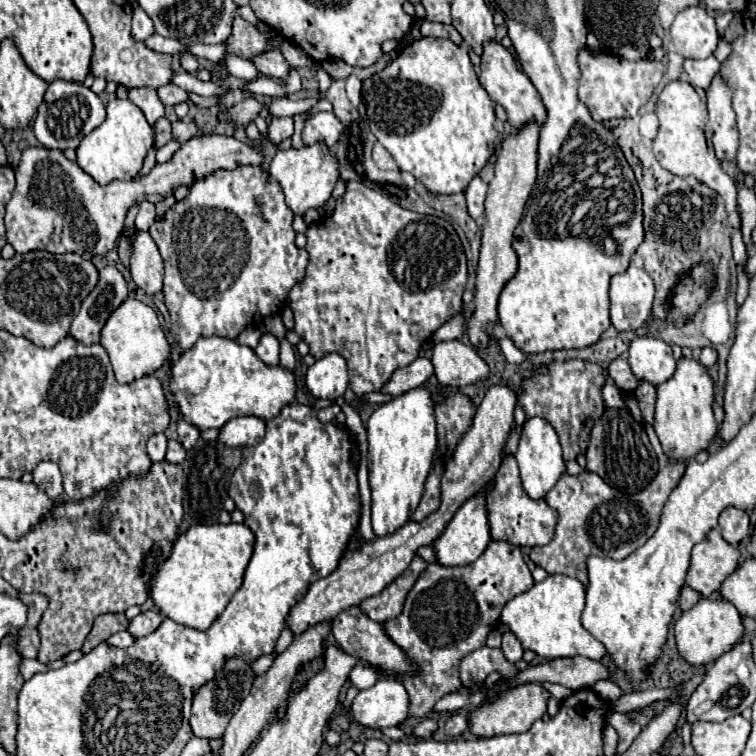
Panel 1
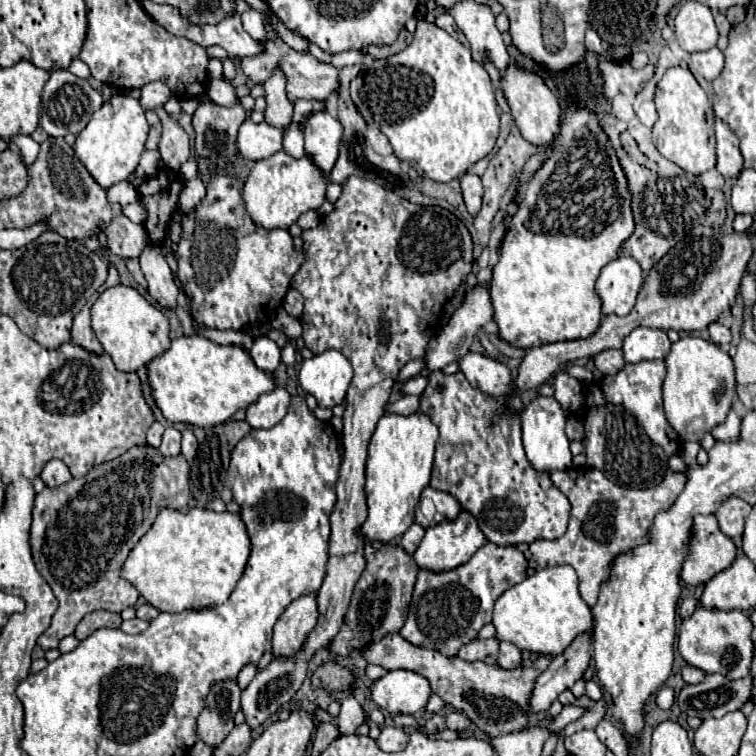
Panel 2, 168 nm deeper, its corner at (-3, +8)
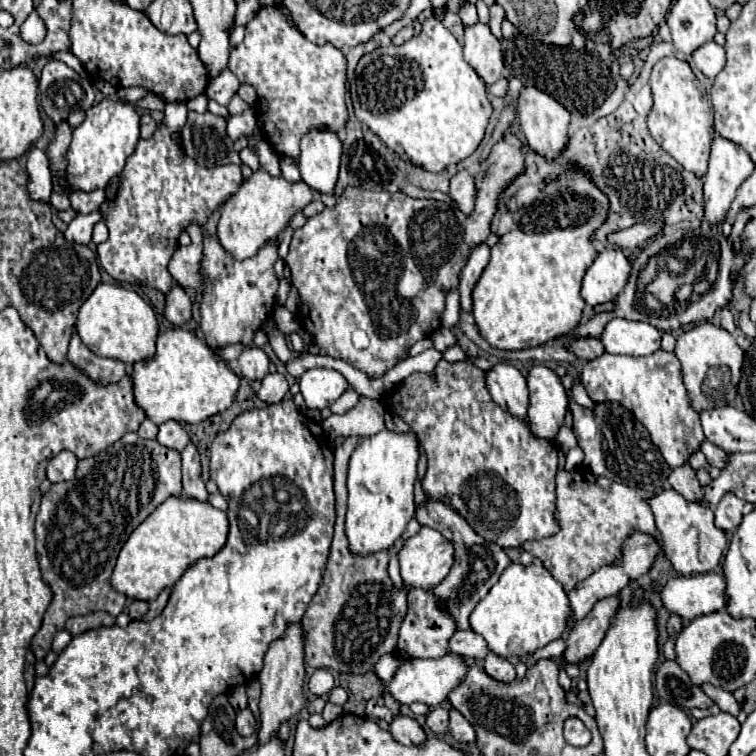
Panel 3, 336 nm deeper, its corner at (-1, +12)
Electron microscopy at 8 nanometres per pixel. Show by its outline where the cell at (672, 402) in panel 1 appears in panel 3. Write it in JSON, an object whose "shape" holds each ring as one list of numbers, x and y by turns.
{"shape":[[701,322,701,324,693,326,691,330,685,330,677,338,675,356,679,358,679,362,683,366,685,388,689,392,691,404,697,412,727,404,727,400,729,400,727,396,733,390,731,366,743,364,743,350,739,348,733,334,729,334,725,328,721,328,713,322]]}

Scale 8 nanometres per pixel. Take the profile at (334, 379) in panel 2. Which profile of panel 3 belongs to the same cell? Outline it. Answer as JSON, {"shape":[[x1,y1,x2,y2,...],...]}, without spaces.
{"shape":[[313,368,299,376,299,386,307,408,323,410,345,392,347,380,337,370]]}

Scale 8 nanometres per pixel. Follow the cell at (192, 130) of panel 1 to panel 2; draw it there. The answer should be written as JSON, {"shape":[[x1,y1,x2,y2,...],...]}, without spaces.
{"shape":[[163,106,155,108,155,112,163,122,163,136,159,142,159,152,161,152,163,164,167,164,167,168,179,170,179,166,185,164,191,156,189,154,189,136,183,130,183,126,163,110]]}

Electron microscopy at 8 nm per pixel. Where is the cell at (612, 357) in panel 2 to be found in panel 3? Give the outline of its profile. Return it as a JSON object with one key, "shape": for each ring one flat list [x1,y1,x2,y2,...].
{"shape":[[587,336,587,338,573,338,569,342,567,350,573,352,581,360,593,360,593,358,597,358,597,356,601,356,605,352,603,344,597,338,591,338,591,336]]}

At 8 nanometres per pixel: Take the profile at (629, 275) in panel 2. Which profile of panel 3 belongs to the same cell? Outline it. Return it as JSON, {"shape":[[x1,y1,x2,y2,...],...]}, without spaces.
{"shape":[[605,248,605,252,597,254,597,258,583,276,583,286,581,286,583,300,589,306,615,300,615,296,627,284,629,270,631,262,621,250]]}

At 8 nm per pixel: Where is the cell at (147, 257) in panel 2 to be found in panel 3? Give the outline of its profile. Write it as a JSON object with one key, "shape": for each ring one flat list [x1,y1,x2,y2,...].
{"shape":[[171,288,169,294,165,296,167,306,165,306,165,318,173,324,173,326,181,326,187,320,191,320,191,300,185,294,183,288]]}

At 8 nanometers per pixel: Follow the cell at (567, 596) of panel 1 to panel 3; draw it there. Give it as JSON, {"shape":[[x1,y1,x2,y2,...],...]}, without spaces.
{"shape":[[509,564,497,584,475,606,469,624,473,632,485,638,489,650,497,652,497,656,521,658,561,638,569,612,569,598,563,586,543,566]]}

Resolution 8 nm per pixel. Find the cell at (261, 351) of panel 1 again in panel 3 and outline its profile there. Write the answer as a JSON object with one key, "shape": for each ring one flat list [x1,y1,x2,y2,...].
{"shape":[[249,346,247,350,243,350,243,354,239,356,239,364,241,364,241,374,251,382,263,380,269,374,269,358,257,346]]}

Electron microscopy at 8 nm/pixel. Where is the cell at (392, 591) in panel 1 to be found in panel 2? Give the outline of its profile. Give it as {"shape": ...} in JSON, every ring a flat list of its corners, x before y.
{"shape":[[365,546,365,560,367,560,367,568,361,574,359,582,355,584,349,612,345,616,345,624,331,642,333,650,341,656,347,656,351,648,361,650,367,642,379,640,385,634,401,630,407,618,407,608,419,572,419,566,415,564,413,556,409,556,401,546,383,546,381,550,375,550,373,546]]}

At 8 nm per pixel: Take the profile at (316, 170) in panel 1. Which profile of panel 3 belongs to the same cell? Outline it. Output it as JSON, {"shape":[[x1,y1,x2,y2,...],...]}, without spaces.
{"shape":[[261,168,241,184,237,194,233,194,225,202,217,224,219,244,237,260,255,256,265,244,277,240,277,236,287,228,291,216,295,212,301,212,301,208,305,208,313,200,313,194,315,192,305,182,289,184,287,180,283,180,283,176,273,178]]}

